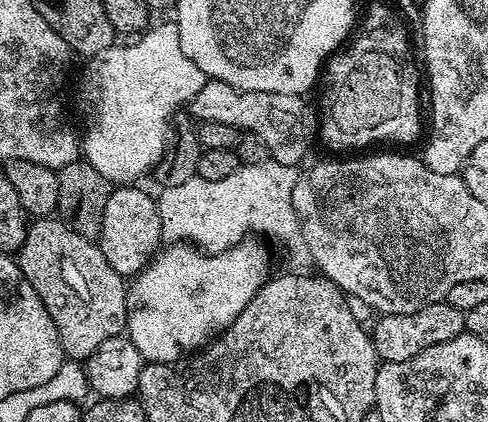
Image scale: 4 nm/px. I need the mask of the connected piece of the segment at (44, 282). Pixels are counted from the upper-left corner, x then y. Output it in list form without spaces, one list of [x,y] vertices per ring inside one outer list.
[[[62,218],[34,219],[17,251],[17,261],[25,280],[33,284],[33,292],[41,296],[41,304],[45,304],[57,328],[61,348],[68,359],[85,360],[105,340],[126,331],[129,286],[124,275],[113,272],[98,245],[81,236]]]

